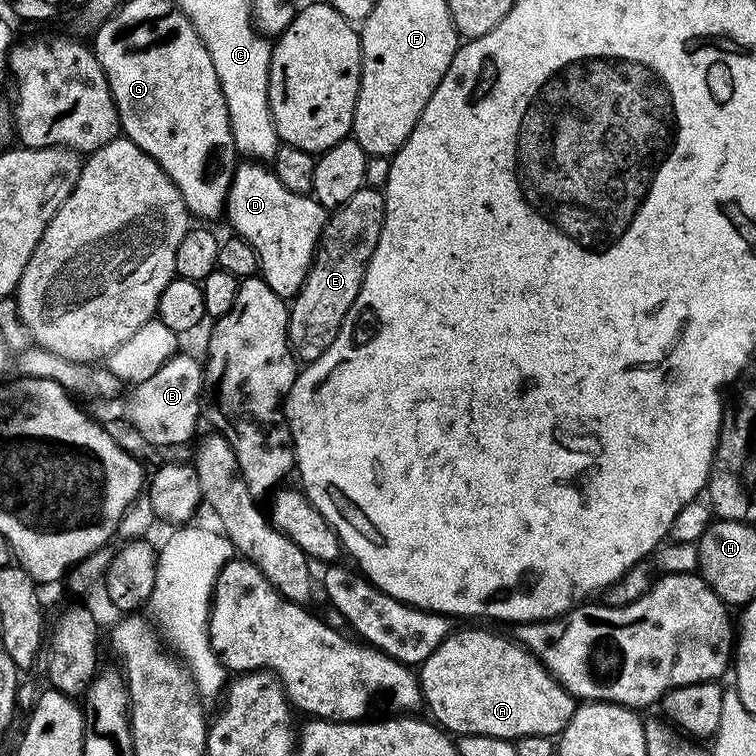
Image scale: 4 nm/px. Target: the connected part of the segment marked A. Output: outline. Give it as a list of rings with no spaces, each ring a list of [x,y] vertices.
[[[464,628],[448,633],[438,650],[430,654],[418,668],[420,694],[423,703],[432,711],[431,719],[449,734],[457,737],[470,734],[486,734],[515,742],[526,734],[542,734],[559,737],[562,731],[561,721],[552,720],[552,708],[561,704],[565,717],[576,713],[577,705],[568,691],[548,673],[544,664],[532,655],[523,644],[515,639],[507,640],[488,628]]]

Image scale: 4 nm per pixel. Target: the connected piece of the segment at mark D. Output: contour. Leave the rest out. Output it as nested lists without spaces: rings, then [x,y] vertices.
[[[260,162],[235,165],[232,185],[228,187],[226,217],[232,223],[231,231],[254,250],[259,275],[274,294],[291,298],[299,292],[329,215],[329,209],[323,208],[311,195],[286,190],[271,167]]]

